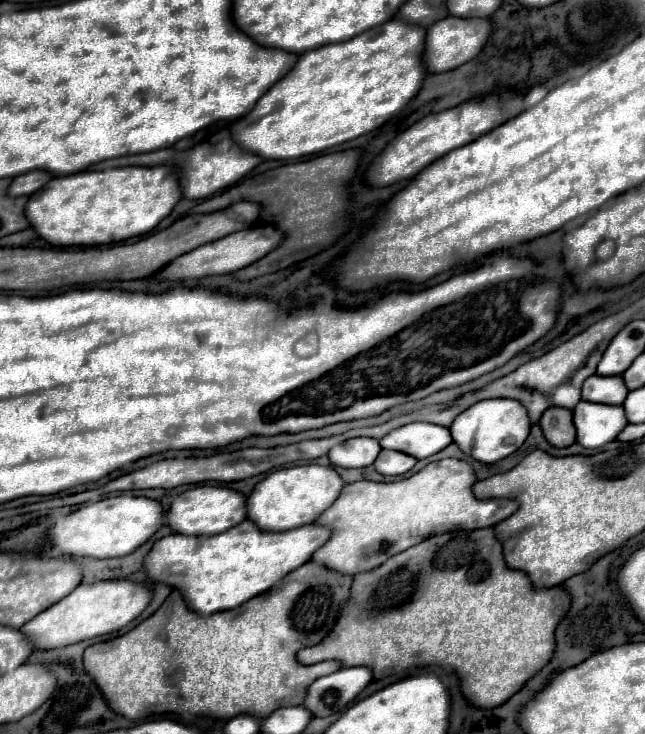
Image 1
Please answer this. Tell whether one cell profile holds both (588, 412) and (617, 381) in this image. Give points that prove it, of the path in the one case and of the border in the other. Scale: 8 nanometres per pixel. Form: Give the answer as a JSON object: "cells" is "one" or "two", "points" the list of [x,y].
{"cells":"two","points":[[581,400],[591,401],[592,403],[603,403],[606,405],[623,405]]}

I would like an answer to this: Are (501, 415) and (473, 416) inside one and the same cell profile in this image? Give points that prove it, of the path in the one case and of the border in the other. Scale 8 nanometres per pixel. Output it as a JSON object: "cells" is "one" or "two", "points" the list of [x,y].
{"cells":"one","points":[[487,413]]}

